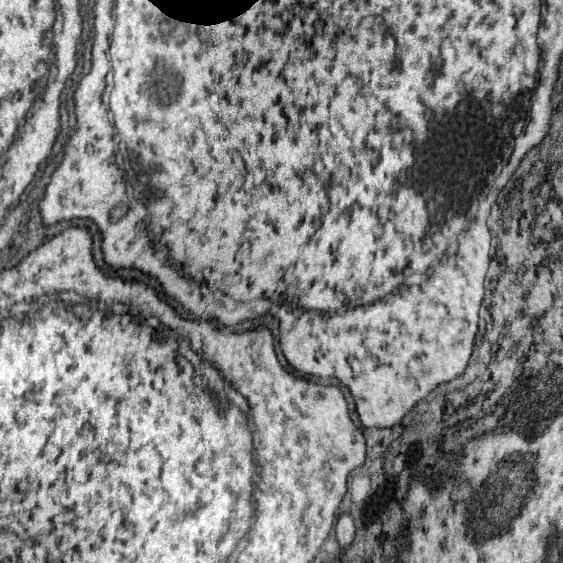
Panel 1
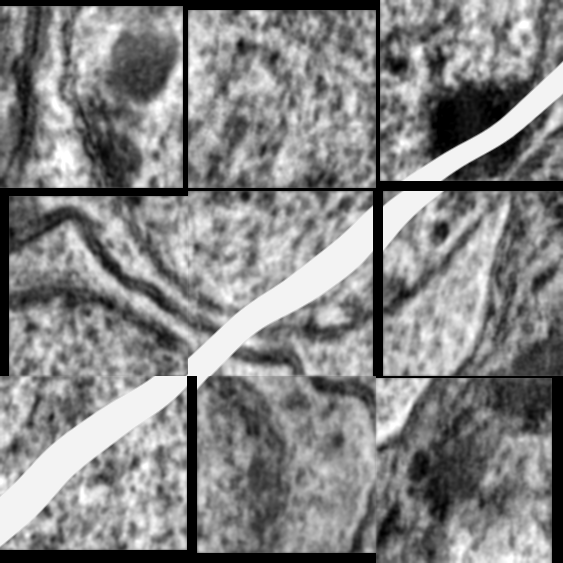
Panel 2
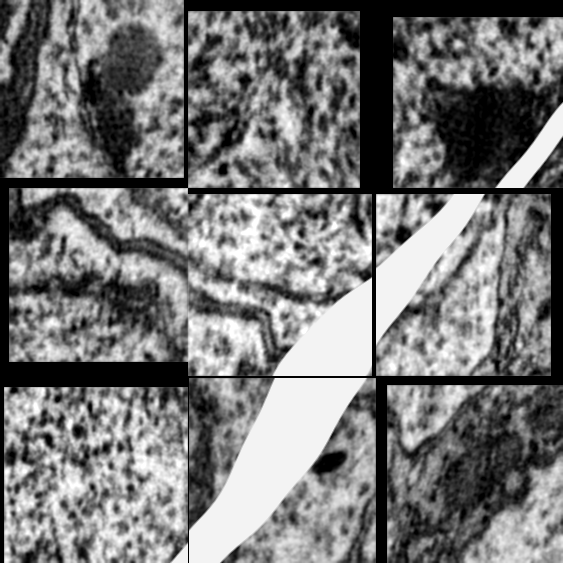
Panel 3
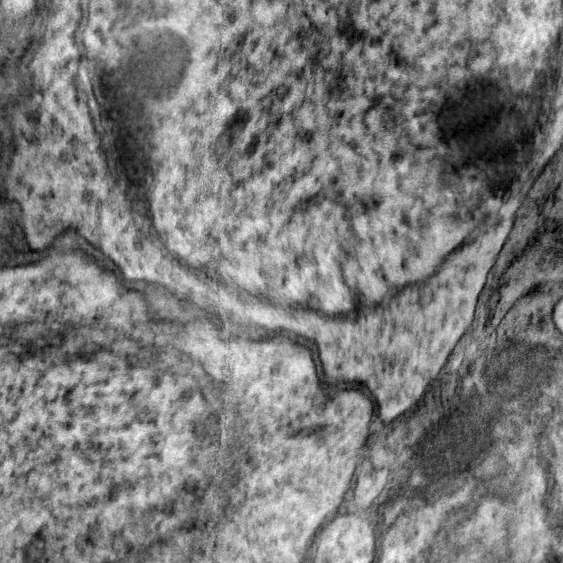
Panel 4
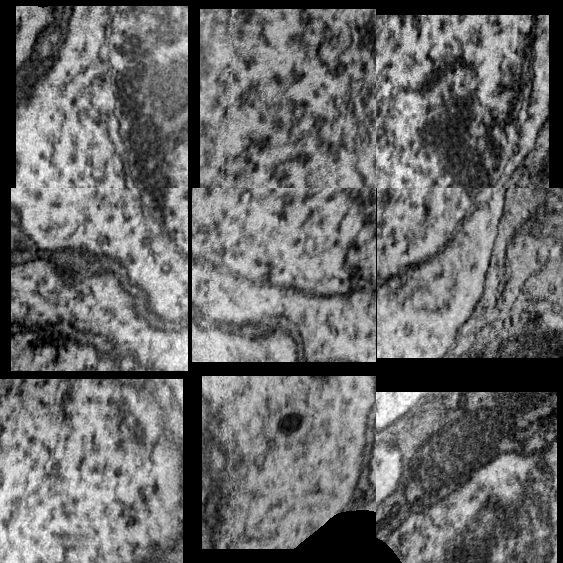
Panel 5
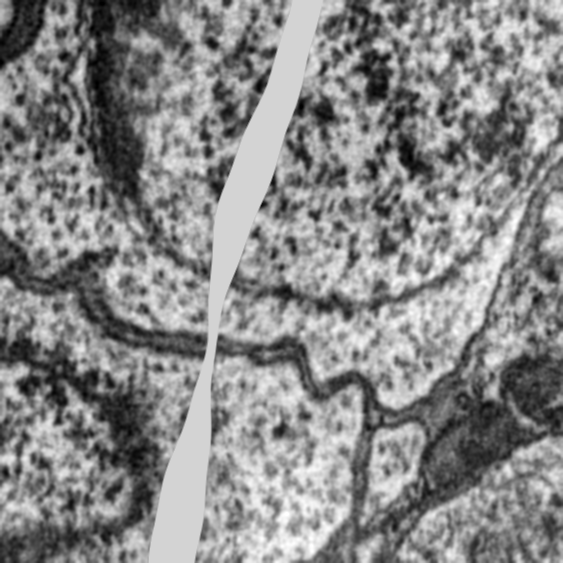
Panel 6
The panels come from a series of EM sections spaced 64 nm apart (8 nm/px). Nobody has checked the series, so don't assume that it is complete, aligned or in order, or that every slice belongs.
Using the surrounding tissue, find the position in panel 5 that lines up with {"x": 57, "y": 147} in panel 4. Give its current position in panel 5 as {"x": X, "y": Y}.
{"x": 75, "y": 167}

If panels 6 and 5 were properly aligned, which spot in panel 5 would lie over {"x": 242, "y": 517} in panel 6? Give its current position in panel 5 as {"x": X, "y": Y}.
{"x": 241, "y": 518}

